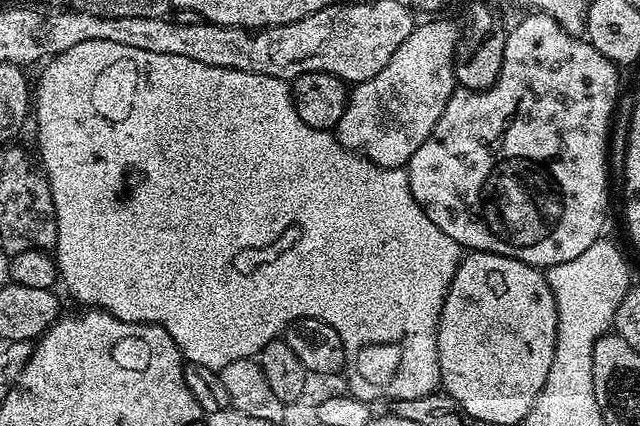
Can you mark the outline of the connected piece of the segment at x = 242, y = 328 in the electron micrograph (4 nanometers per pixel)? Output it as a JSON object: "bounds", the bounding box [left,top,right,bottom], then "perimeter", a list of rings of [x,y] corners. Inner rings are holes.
{"bounds":[32,40,464,400],"perimeter":[[[84,40],[84,44],[76,44],[62,54],[51,57],[42,68],[42,75],[38,78],[38,86],[36,82],[32,90],[32,122],[33,125],[34,122],[38,125],[38,154],[42,157],[40,166],[45,173],[47,182],[50,184],[52,200],[58,217],[56,261],[60,282],[63,287],[66,285],[70,289],[70,294],[76,301],[83,302],[83,307],[105,310],[107,314],[125,322],[146,322],[150,326],[164,328],[173,336],[174,342],[178,345],[183,359],[187,363],[195,362],[204,368],[219,372],[228,364],[232,364],[232,360],[244,360],[245,358],[257,356],[264,348],[264,344],[275,341],[285,331],[286,327],[292,325],[296,320],[315,318],[332,328],[336,328],[340,340],[345,344],[347,351],[350,352],[358,346],[362,346],[362,342],[386,342],[391,348],[397,342],[402,342],[404,360],[396,363],[397,369],[404,372],[408,367],[414,366],[414,378],[418,378],[418,386],[402,384],[402,394],[406,394],[406,400],[424,397],[426,394],[435,393],[439,389],[438,318],[442,314],[442,305],[446,299],[448,288],[458,271],[458,264],[464,257],[464,250],[456,240],[452,240],[452,236],[440,232],[440,228],[436,228],[436,224],[432,224],[432,220],[428,220],[428,216],[412,196],[410,176],[405,169],[385,170],[383,166],[375,166],[368,159],[359,158],[357,154],[342,147],[331,131],[308,128],[308,124],[304,124],[304,120],[300,120],[300,116],[296,112],[291,87],[280,78],[260,76],[252,72],[240,72],[232,68],[216,68],[208,64],[200,64],[200,60],[188,60],[188,56],[172,56],[164,52],[144,52],[144,48],[128,48],[128,44],[112,44],[112,40]]]}

